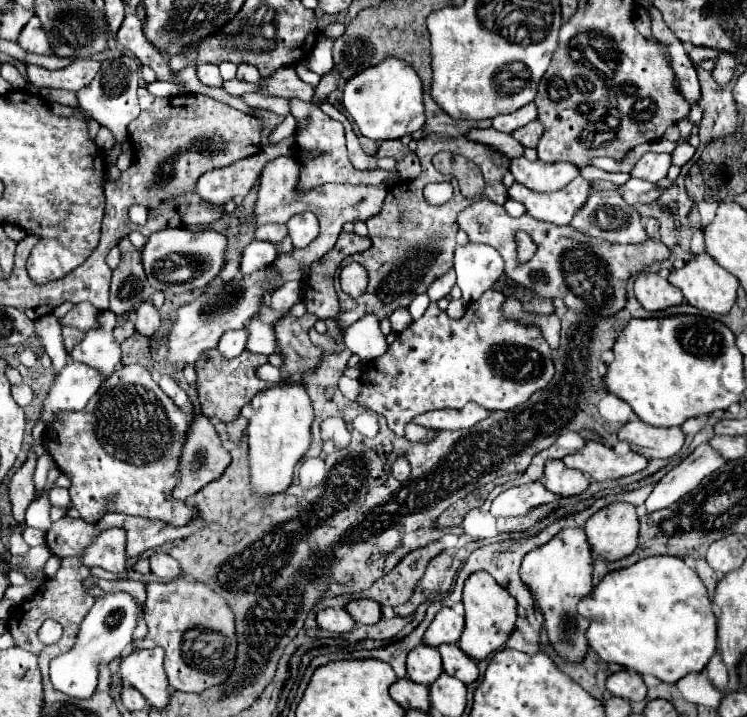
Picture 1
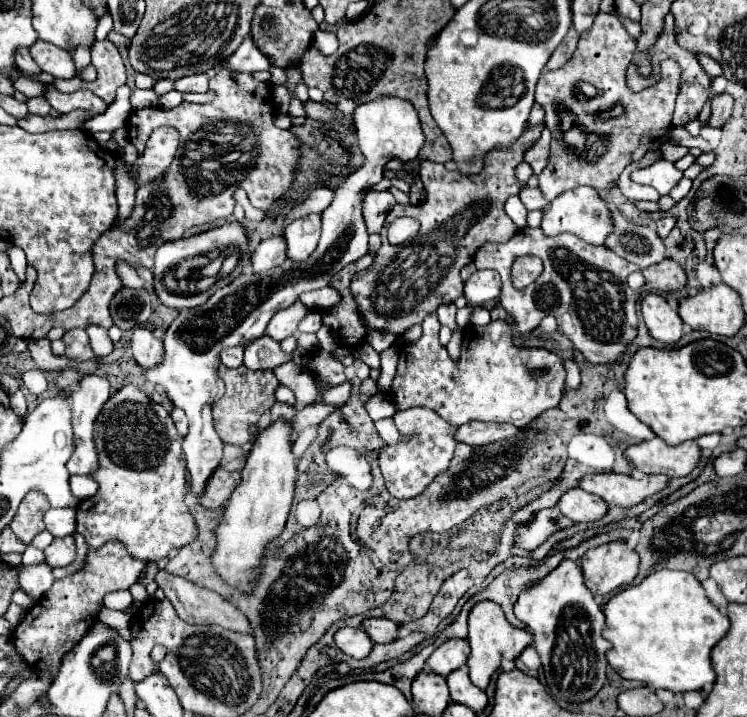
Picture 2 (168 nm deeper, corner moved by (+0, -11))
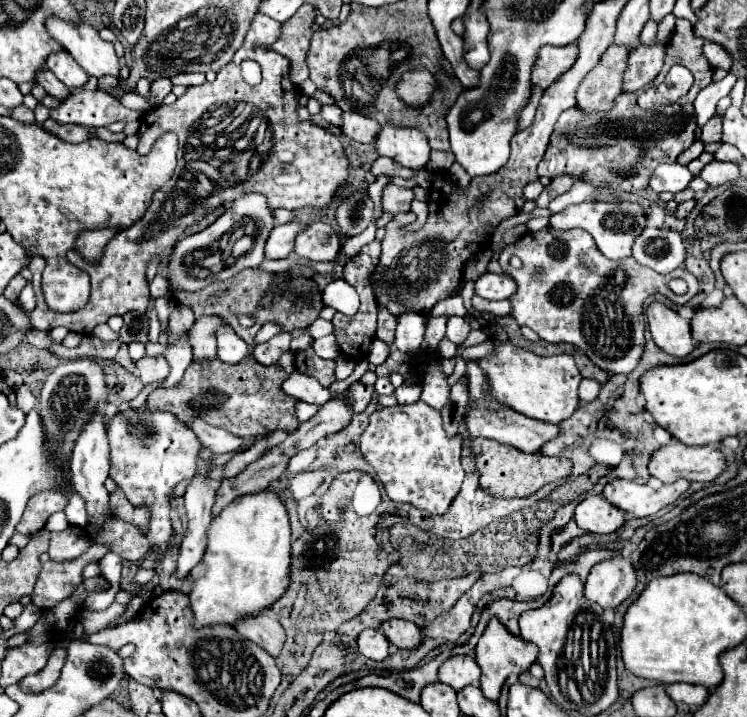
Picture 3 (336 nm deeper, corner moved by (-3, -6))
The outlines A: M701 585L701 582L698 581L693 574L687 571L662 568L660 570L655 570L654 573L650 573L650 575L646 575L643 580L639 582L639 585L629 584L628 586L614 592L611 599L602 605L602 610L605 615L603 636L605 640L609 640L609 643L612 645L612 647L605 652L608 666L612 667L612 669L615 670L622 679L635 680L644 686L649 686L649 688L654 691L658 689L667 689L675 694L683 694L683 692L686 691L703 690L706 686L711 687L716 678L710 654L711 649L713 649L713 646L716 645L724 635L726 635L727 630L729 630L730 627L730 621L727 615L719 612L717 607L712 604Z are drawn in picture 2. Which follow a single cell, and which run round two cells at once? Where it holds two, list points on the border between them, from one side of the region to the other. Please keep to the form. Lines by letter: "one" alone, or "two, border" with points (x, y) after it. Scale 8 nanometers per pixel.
A: one

